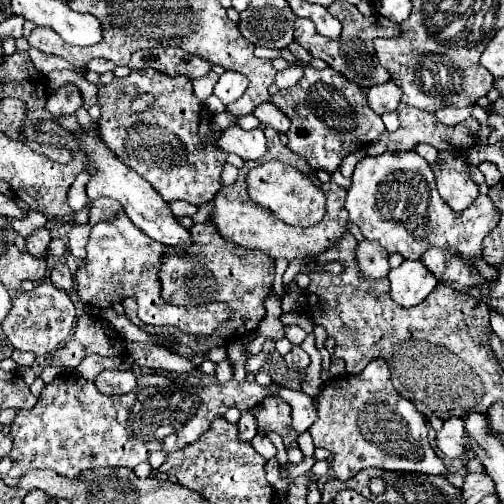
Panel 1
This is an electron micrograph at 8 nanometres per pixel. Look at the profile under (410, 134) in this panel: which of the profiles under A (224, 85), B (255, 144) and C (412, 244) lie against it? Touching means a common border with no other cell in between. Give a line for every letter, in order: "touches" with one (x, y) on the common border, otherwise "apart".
A: apart
B: apart
C: touches (390, 151)

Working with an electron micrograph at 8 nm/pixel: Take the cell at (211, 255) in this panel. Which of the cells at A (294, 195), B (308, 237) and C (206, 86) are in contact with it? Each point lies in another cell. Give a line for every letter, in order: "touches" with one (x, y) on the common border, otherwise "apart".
A: apart
B: touches (239, 243)
C: apart

